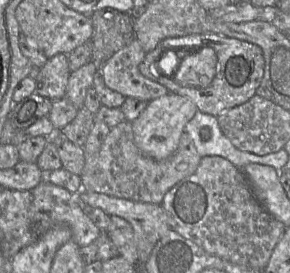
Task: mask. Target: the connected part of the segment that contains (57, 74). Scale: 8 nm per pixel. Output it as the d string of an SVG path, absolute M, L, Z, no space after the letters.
M59 53L47 60L34 74L36 88L34 93L50 99L59 100L65 97L70 76L68 55Z

